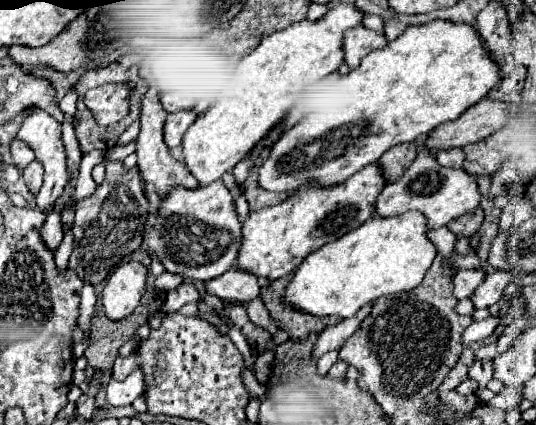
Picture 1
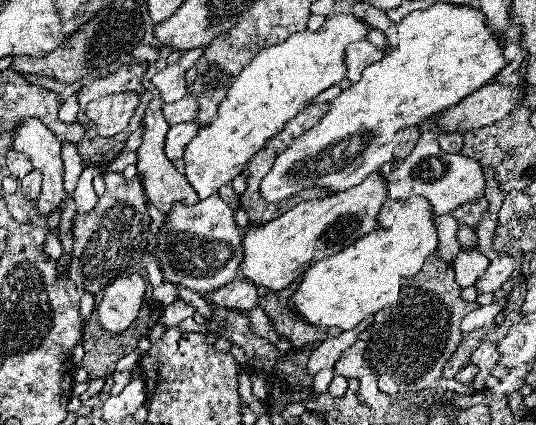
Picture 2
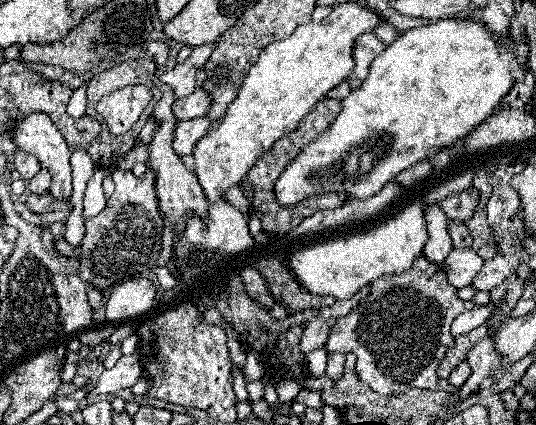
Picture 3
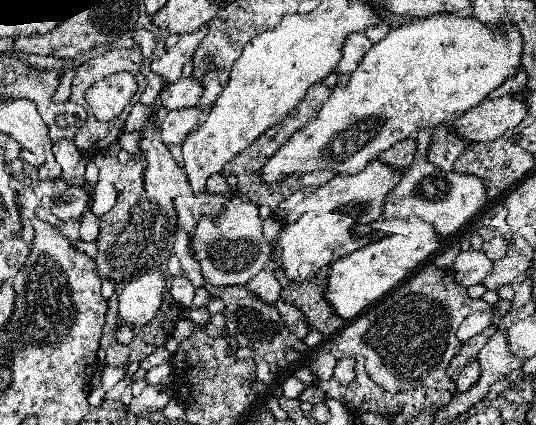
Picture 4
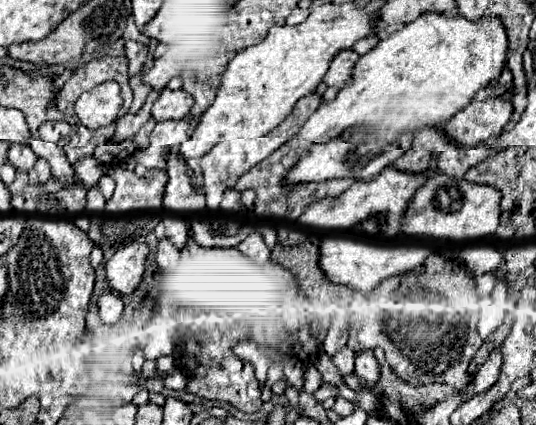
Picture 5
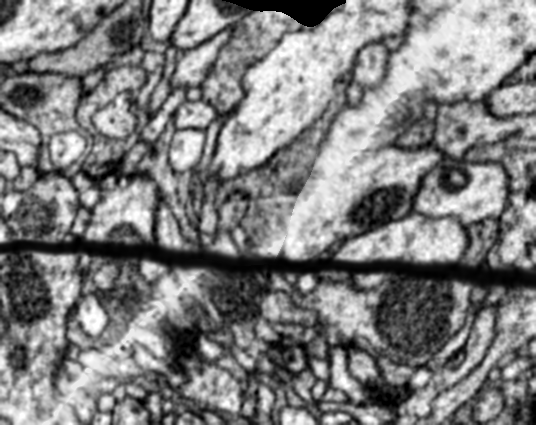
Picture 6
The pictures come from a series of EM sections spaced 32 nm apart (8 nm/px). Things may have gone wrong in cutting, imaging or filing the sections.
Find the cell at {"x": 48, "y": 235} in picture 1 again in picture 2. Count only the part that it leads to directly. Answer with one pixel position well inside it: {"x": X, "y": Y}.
{"x": 53, "y": 246}

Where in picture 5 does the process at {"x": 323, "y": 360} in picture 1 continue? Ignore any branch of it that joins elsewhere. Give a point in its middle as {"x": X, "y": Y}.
{"x": 346, "y": 361}

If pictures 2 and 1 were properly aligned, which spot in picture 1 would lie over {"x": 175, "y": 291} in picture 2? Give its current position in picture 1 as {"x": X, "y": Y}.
{"x": 176, "y": 278}

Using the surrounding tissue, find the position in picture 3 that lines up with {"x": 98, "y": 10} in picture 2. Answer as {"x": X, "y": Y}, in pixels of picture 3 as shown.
{"x": 102, "y": 3}

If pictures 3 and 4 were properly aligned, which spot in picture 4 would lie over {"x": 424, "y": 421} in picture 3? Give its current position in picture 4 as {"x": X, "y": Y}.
{"x": 433, "y": 423}

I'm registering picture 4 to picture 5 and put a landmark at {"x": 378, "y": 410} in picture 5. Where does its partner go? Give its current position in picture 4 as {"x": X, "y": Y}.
{"x": 359, "y": 415}

